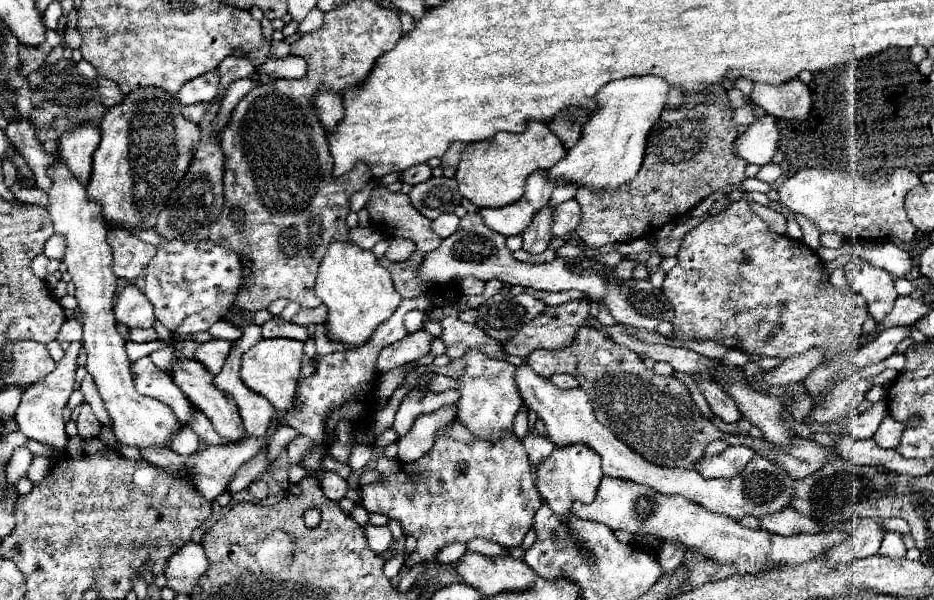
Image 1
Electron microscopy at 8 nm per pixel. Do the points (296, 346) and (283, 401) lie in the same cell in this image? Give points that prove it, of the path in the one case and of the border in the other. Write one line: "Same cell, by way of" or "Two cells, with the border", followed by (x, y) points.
Same cell, by way of (286, 350), (272, 383)

